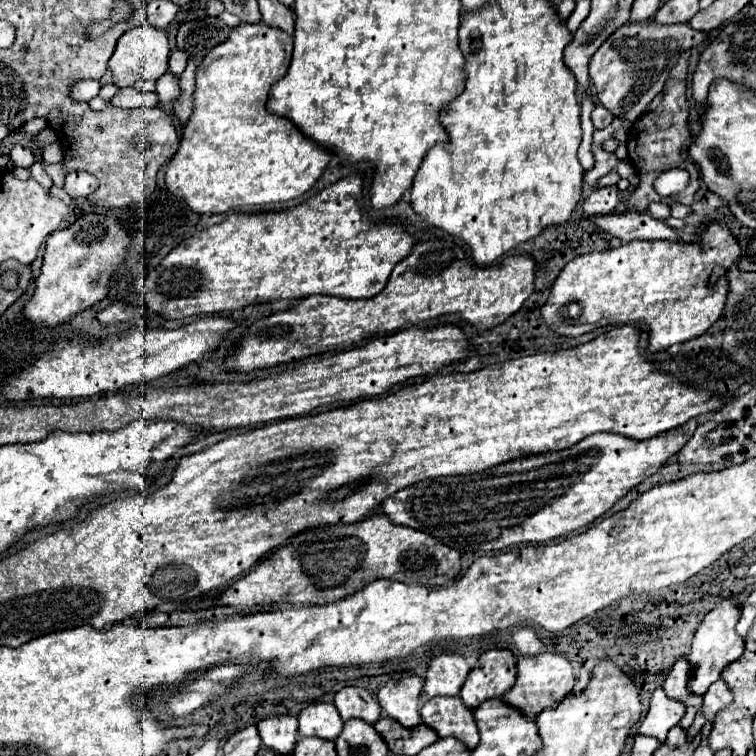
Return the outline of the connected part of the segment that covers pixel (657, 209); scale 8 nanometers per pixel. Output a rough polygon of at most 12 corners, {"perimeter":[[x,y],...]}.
{"perimeter":[[652,202],[648,212],[656,219],[671,216],[670,207],[662,202]]}

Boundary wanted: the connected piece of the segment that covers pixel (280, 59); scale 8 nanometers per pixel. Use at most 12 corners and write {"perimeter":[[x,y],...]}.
{"perimeter":[[242,24],[196,72],[166,188],[196,214],[302,196],[328,150],[266,112],[292,36]]}

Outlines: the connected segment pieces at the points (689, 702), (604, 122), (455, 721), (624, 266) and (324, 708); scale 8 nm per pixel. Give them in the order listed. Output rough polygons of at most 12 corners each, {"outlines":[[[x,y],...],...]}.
{"outlines":[[[686,658],[674,664],[662,688],[668,698],[686,706],[680,722],[688,728],[698,712],[700,696],[686,688],[688,666]],[[604,106],[592,110],[596,128],[606,128],[614,120]],[[458,696],[432,698],[422,722],[468,750],[478,744],[474,714]],[[628,242],[570,260],[540,308],[580,336],[648,326],[646,352],[704,334],[740,246]],[[310,704],[300,712],[300,736],[330,742],[344,726],[334,704]]]}

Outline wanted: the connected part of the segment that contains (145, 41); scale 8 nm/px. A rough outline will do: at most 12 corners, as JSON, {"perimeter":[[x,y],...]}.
{"perimeter":[[136,26],[108,62],[112,82],[132,88],[166,72],[164,30]]}

